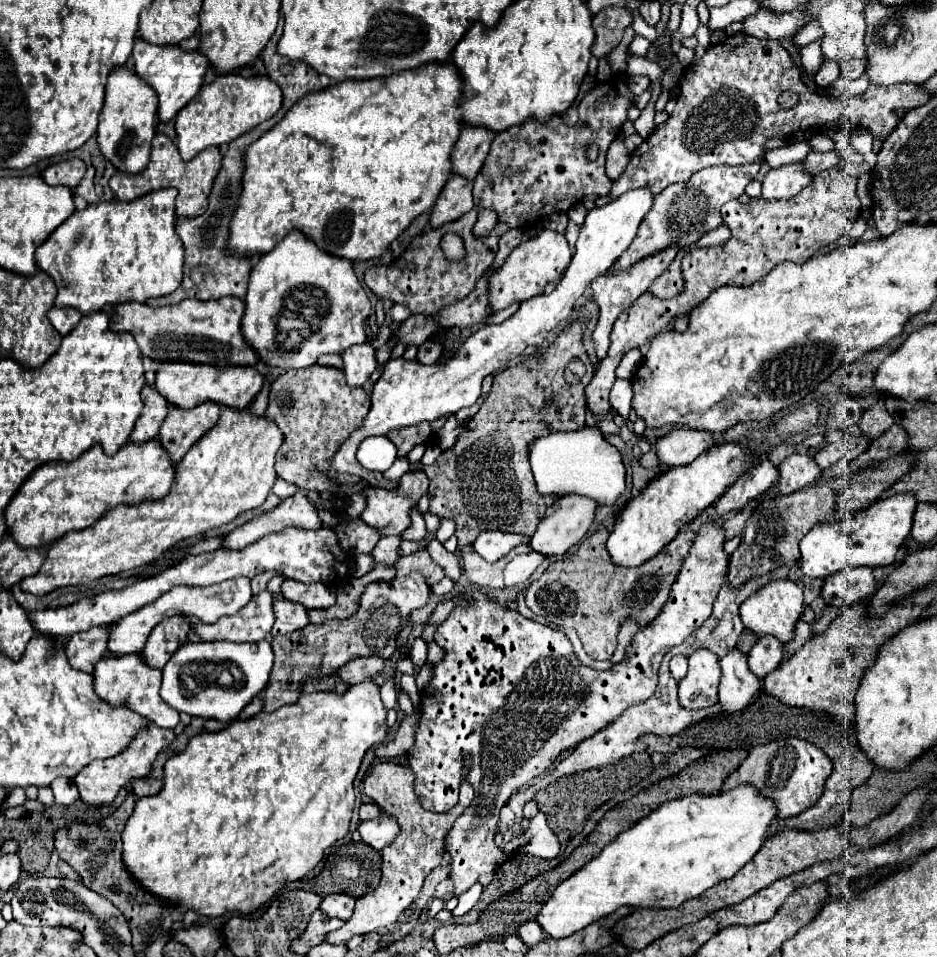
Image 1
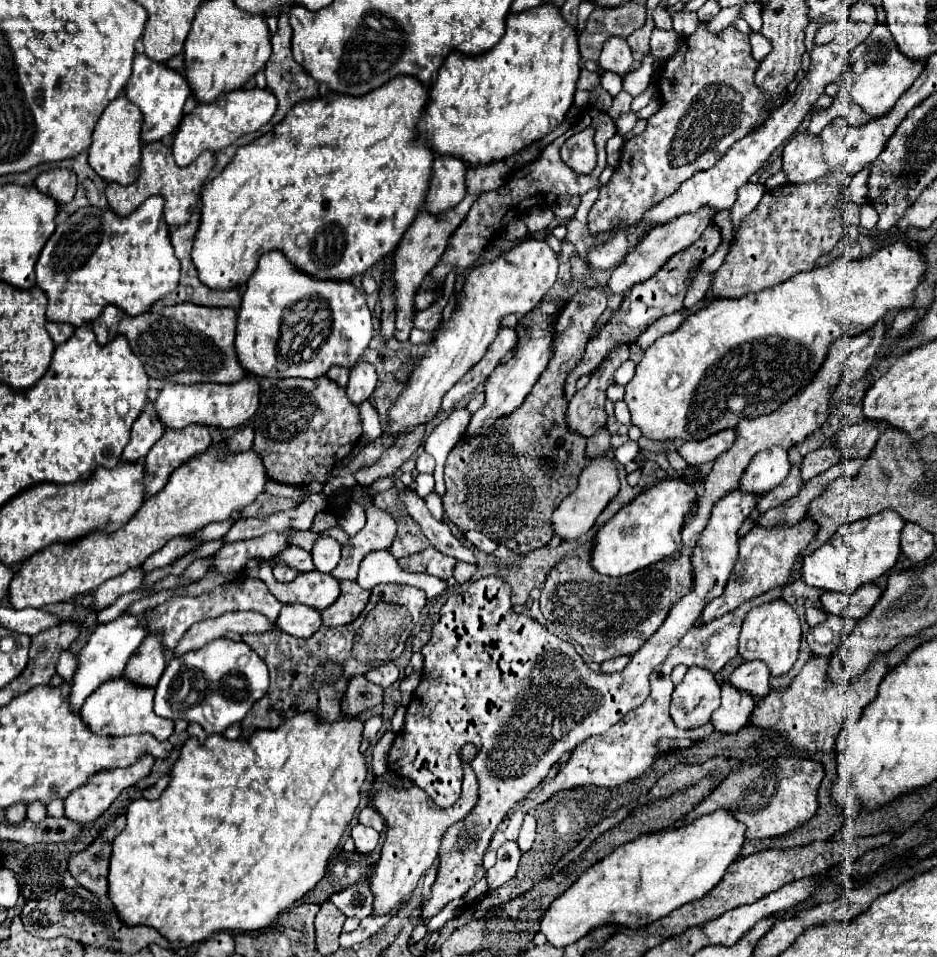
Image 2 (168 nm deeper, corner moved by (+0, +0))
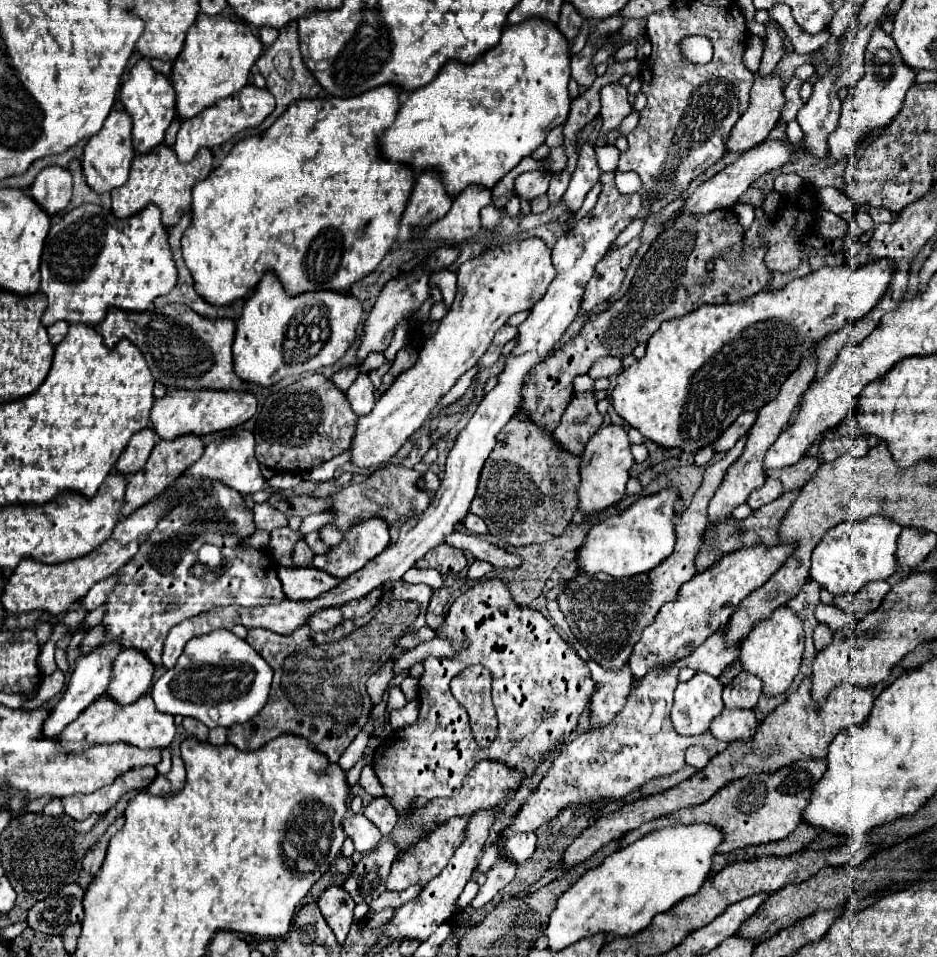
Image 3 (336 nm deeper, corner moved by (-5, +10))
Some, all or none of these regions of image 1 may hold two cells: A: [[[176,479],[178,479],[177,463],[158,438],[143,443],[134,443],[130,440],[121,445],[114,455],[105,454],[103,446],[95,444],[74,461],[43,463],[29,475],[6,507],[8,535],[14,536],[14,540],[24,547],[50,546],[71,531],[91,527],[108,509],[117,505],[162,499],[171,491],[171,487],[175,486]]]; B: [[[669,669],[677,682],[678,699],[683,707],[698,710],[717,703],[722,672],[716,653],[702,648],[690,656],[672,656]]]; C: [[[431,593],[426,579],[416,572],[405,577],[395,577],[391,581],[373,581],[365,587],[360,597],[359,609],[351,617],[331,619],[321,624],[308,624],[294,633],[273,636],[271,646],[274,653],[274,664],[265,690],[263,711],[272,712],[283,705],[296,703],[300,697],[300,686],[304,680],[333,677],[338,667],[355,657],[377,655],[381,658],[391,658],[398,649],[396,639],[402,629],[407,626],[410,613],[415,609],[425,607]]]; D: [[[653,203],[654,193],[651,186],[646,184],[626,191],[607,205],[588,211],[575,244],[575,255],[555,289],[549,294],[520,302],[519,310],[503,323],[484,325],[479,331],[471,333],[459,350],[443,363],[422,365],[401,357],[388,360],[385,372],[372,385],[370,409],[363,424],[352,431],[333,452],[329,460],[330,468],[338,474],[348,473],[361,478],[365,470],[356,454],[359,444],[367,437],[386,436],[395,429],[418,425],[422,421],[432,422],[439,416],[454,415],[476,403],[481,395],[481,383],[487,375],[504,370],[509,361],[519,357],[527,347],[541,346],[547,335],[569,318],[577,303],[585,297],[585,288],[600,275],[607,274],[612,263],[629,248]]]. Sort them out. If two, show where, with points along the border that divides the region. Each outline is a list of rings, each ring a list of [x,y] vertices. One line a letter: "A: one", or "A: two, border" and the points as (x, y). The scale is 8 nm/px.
A: one
B: two, border (688, 656), (687, 672), (677, 683)
C: one
D: one

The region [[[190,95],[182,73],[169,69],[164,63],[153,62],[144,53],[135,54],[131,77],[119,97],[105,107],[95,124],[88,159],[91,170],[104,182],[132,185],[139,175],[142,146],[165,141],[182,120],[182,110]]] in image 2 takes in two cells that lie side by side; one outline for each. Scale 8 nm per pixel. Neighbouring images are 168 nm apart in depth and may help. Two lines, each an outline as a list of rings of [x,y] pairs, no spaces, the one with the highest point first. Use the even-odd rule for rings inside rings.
[[[144,53],[135,54],[132,64],[131,77],[125,84],[124,91],[128,102],[134,103],[142,118],[140,127],[140,138],[142,146],[154,143],[155,141],[165,141],[165,135],[172,137],[172,133],[182,120],[182,110],[190,95],[187,80],[182,73],[177,73],[169,69],[164,63],[153,62]]]
[[[125,94],[105,107],[99,121],[95,124],[91,146],[88,148],[88,159],[91,170],[104,182],[118,185],[132,185],[139,175],[142,141],[140,127],[142,118],[134,103],[128,102]]]

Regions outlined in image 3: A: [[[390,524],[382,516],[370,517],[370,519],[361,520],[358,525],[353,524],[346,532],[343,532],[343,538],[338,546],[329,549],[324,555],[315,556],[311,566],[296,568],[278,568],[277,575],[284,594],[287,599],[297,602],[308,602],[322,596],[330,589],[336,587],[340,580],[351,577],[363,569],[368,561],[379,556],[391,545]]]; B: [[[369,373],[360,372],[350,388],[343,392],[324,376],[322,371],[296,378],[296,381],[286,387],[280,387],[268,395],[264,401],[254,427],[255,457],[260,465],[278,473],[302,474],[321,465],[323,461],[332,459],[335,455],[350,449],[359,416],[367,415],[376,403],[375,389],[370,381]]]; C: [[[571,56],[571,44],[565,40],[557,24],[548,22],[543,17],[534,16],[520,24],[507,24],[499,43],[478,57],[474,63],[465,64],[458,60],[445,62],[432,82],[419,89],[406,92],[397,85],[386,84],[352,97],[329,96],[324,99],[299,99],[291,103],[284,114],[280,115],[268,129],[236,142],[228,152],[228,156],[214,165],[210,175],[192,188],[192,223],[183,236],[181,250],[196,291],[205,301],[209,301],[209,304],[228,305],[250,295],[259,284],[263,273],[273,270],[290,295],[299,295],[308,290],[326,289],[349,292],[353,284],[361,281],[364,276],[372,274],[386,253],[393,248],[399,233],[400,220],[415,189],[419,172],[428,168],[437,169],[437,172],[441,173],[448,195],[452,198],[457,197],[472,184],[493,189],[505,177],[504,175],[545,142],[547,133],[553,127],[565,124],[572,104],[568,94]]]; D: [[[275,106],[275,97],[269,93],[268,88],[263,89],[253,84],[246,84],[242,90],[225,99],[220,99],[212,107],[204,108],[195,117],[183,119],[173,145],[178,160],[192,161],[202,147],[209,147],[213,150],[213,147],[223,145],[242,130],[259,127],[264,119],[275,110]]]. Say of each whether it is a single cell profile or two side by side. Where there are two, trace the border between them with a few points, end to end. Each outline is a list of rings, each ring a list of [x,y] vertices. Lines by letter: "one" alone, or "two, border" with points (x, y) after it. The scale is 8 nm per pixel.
A: two, border (311, 566), (329, 572), (340, 579)
B: two, border (345, 392), (344, 394), (351, 410), (359, 415)
C: two, border (406, 92), (393, 122), (379, 138), (379, 146), (389, 159), (403, 161), (417, 173)
D: one

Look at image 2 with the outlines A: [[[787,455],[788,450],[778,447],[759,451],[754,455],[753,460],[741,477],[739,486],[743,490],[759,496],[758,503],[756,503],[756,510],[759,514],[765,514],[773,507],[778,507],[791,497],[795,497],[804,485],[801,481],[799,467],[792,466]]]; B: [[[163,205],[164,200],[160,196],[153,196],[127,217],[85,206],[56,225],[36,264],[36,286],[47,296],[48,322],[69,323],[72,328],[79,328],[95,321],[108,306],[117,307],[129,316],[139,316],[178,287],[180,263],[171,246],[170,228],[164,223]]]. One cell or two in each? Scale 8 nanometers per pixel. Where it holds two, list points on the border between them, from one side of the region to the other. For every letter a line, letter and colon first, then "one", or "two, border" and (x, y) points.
A: two, border (792, 466), (782, 481), (759, 497)
B: one

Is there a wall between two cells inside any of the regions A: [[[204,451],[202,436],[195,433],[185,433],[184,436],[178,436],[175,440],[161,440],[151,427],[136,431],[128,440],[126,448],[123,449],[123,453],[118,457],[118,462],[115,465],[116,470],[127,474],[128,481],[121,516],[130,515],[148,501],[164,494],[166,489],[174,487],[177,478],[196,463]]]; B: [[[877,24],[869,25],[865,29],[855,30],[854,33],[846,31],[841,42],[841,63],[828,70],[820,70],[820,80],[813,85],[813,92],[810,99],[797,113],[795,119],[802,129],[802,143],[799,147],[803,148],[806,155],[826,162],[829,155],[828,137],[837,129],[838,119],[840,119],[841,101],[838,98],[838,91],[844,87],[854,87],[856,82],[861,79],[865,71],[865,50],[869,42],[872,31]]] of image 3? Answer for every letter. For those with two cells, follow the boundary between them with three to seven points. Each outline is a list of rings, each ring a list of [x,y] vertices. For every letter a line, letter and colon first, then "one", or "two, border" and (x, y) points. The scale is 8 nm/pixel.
A: two, border (161, 440), (151, 449), (143, 465), (138, 470), (127, 474)
B: one

